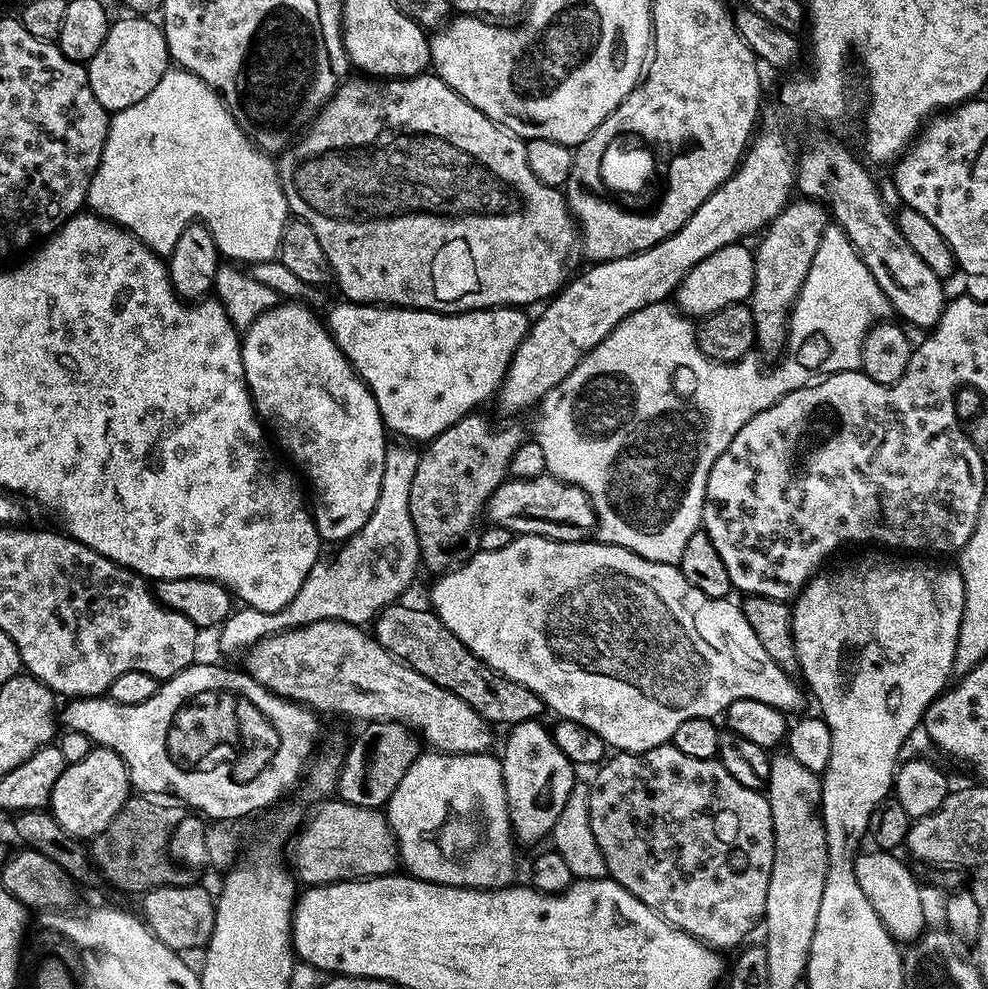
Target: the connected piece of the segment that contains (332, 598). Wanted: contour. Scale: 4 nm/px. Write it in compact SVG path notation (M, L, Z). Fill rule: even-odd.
M416 454L410 458L385 458L382 490L378 490L378 502L370 518L366 518L366 526L362 526L362 530L348 537L341 547L345 548L329 564L327 559L317 560L296 597L281 612L259 612L247 606L233 611L218 628L221 650L243 653L265 637L293 628L304 628L308 624L323 620L340 620L342 623L364 626L367 625L367 620L368 623L375 621L389 604L397 603L403 597L400 595L411 586L412 579L416 576L416 567L420 564L421 537L414 530L414 522L410 518L410 482L414 482L414 470L418 470L419 461L420 457Z

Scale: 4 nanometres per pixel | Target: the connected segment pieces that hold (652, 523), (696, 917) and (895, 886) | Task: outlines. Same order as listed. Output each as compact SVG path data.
M829 223L821 238L817 253L814 254L813 264L809 268L809 273L806 274L804 285L797 294L796 303L788 317L787 341L782 349L783 355L779 357L780 364L774 365L773 368L763 368L755 360L755 355L749 354L740 360L732 361L730 365L731 371L736 371L737 378L744 380L744 400L740 400L738 393L732 392L732 384L728 381L727 374L716 372L724 371L721 370L720 361L711 360L709 356L700 352L693 321L687 315L677 311L671 303L661 302L630 314L601 344L594 346L578 361L565 380L546 393L544 399L538 404L540 417L536 420L534 440L545 455L547 471L556 479L564 481L565 484L573 484L575 488L581 488L592 499L592 508L596 512L598 521L598 536L603 543L622 546L650 562L679 565L686 542L690 541L691 535L701 531L702 528L706 482L710 478L710 470L714 466L714 462L718 462L718 458L724 453L726 446L730 446L730 442L734 442L734 434L738 434L738 430L742 430L742 426L746 426L746 422L750 422L750 418L754 418L754 414L762 414L762 410L774 406L786 394L808 387L817 378L832 376L836 372L857 371L860 368L860 351L865 334L873 324L883 321L887 317L884 315L889 315L889 312L890 305L884 296L884 291L878 286L878 282L874 282L870 270L860 261L860 256L856 253L856 248L850 242L850 238L843 232L839 224Z
M670 742L645 752L621 752L613 757L612 761L609 759L595 769L596 777L590 780L588 789L590 830L594 830L594 842L598 842L598 850L602 850L608 876L617 880L630 894L634 894L638 902L650 906L650 910L658 913L667 924L681 928L708 947L725 950L724 948L732 948L735 944L743 945L743 940L751 934L752 927L761 923L766 906L766 890L770 886L770 870L774 866L774 826L767 795L763 791L755 792L742 786L742 782L734 782L734 778L730 778L730 774L726 774L726 770L720 765L719 759L690 758L690 754L682 754L682 750L678 750Z
M871 850L858 855L852 861L852 873L862 886L862 894L874 906L874 914L886 926L886 930L897 942L911 942L917 940L926 931L922 916L921 900L918 894L921 881L903 864L902 861L888 850Z

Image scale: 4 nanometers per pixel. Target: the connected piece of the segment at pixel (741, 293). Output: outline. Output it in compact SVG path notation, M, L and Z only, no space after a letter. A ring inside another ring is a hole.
M737 242L726 246L698 262L684 275L684 281L674 293L675 303L681 313L692 318L703 318L726 306L749 299L754 286L755 258L753 249L748 249L746 245L747 243Z

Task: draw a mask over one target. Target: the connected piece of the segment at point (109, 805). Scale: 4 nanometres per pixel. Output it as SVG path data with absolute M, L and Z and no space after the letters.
M96 746L90 754L86 754L86 758L82 758L82 762L67 765L62 778L54 782L50 811L62 830L88 842L110 826L114 814L118 814L129 795L128 771L122 758L118 758L114 750Z

